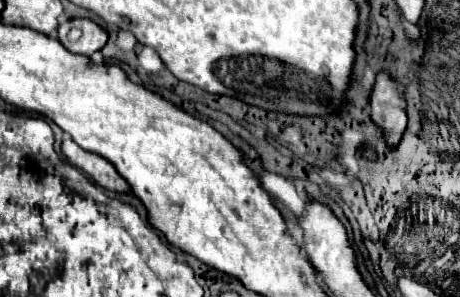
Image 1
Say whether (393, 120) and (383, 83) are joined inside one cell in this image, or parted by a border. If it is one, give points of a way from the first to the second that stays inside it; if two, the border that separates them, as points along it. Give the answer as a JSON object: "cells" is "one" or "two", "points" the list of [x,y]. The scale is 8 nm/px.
{"cells":"one","points":[[389,102]]}

